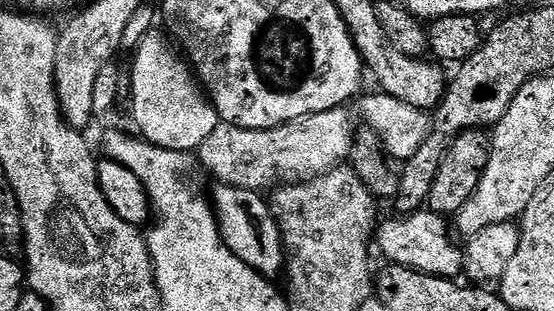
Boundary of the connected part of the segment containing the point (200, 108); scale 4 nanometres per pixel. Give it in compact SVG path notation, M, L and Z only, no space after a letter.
M149 34L134 49L133 56L136 57L130 65L133 76L130 103L132 116L140 127L139 135L148 143L175 152L195 153L202 146L202 142L206 142L206 138L214 134L214 130L222 121L203 87L198 83L193 69L181 59L177 49L167 39L164 41L156 35Z

